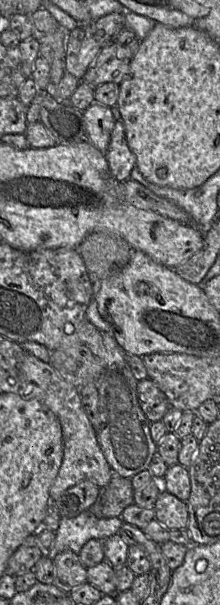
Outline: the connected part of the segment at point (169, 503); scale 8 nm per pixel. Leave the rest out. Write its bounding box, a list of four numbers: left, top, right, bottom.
[155,492,189,530]

